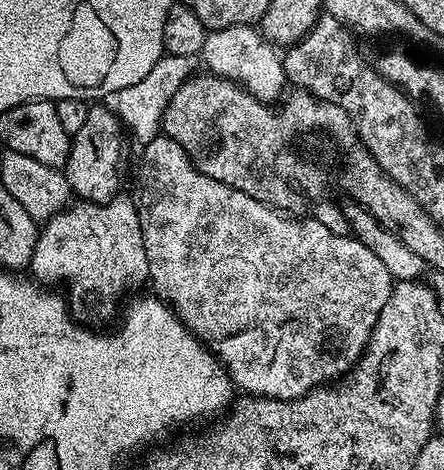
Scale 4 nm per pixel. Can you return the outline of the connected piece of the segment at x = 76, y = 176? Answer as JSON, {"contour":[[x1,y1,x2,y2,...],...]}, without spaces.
{"contour":[[105,103,89,105,87,119,83,128,71,135,69,154,63,172,70,185,72,196,77,201,90,201,91,203,107,203,118,196,121,185,121,148,125,141,121,138,123,124,121,118]]}

